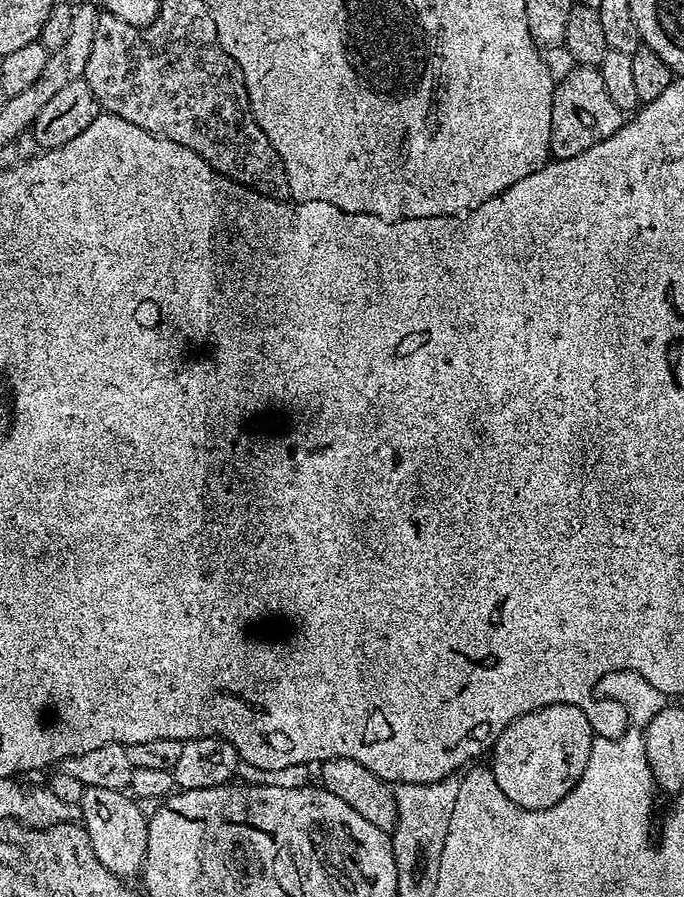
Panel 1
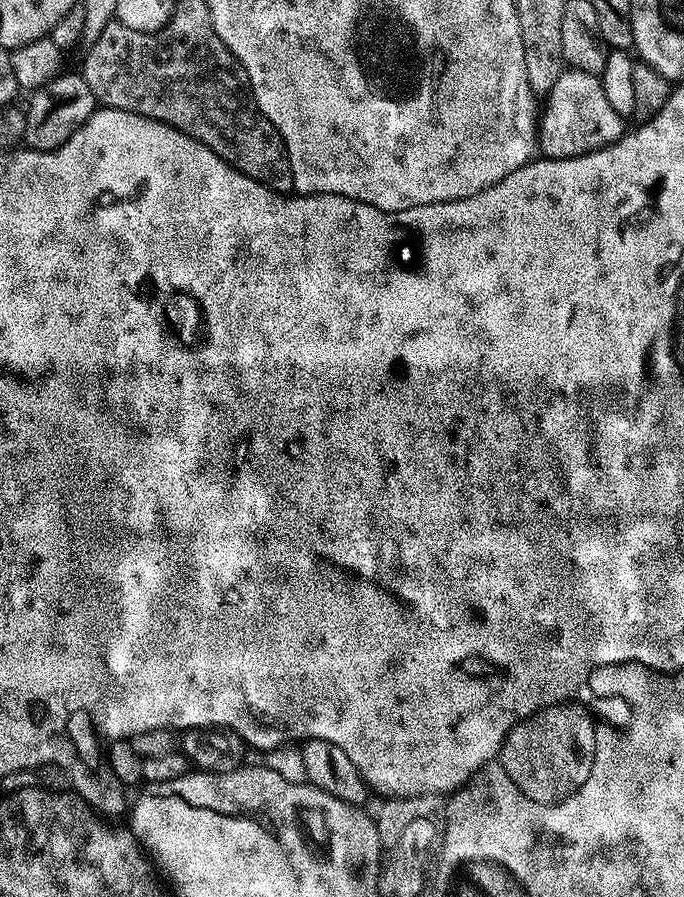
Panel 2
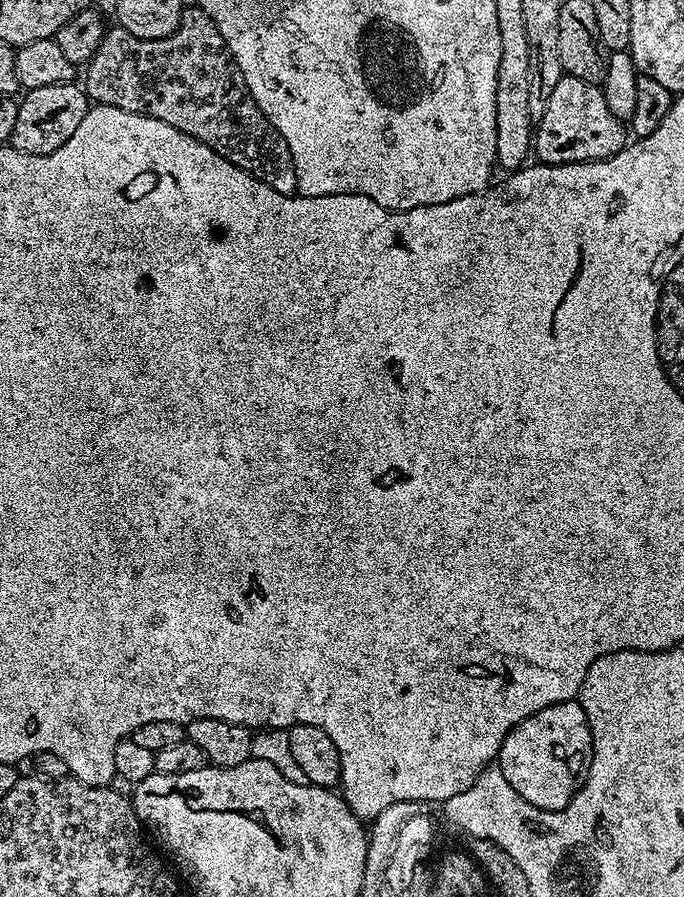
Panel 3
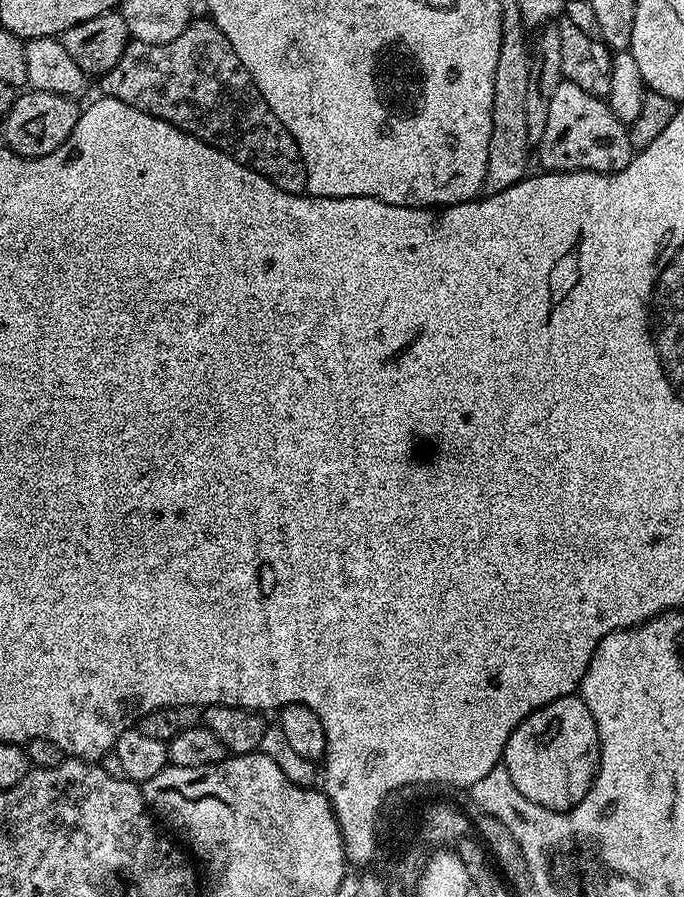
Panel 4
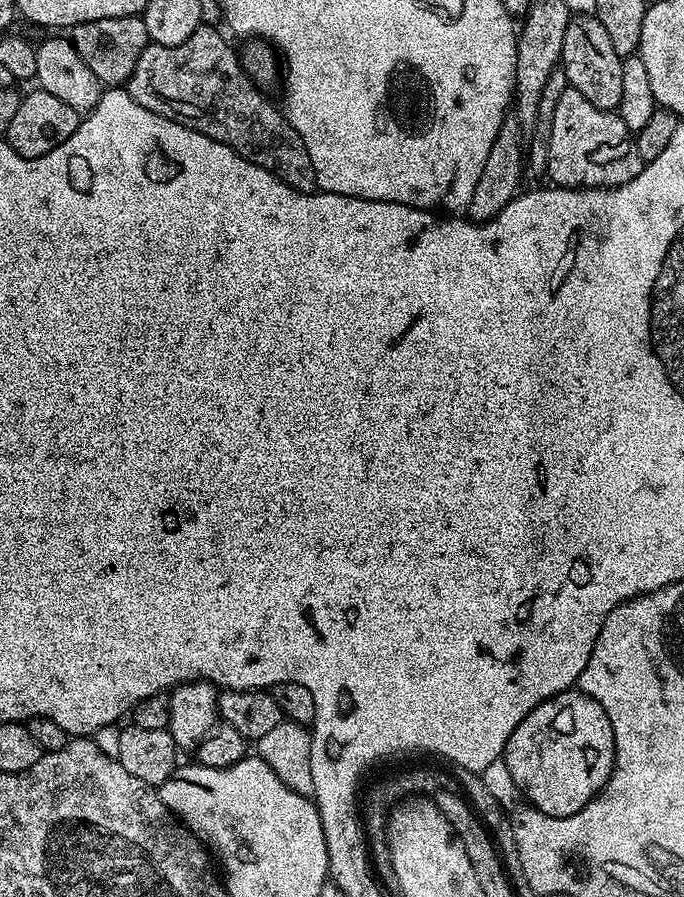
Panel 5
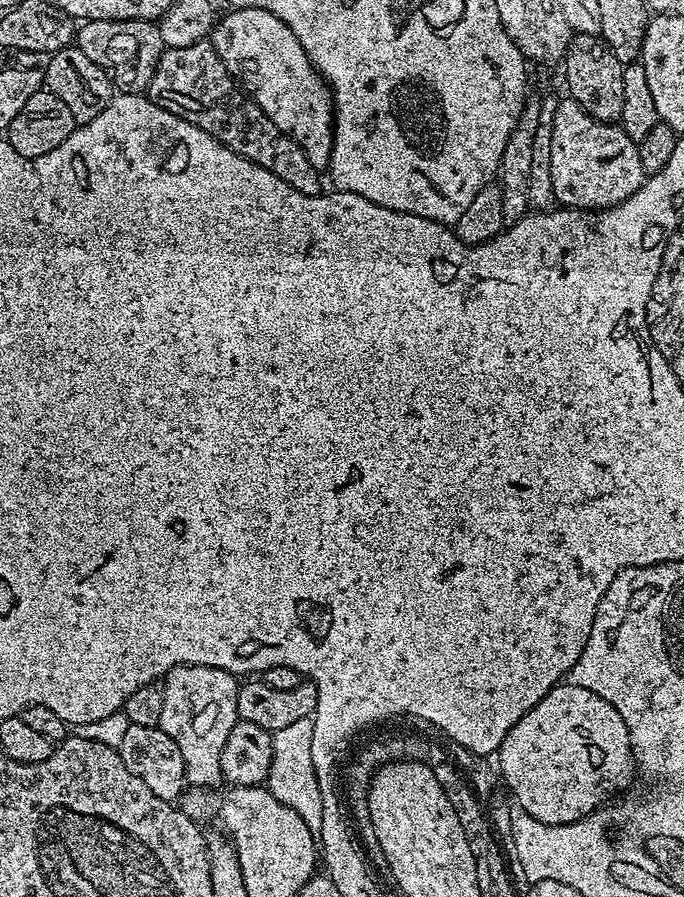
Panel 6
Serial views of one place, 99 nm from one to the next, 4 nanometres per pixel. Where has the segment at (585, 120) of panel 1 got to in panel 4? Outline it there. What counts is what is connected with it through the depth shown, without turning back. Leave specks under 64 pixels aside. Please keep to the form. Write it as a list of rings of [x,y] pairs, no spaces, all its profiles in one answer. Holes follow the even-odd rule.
[[[563,79],[548,103],[546,134],[538,145],[540,168],[549,172],[620,172],[632,160],[628,129],[610,110],[607,99],[586,94],[582,86]]]

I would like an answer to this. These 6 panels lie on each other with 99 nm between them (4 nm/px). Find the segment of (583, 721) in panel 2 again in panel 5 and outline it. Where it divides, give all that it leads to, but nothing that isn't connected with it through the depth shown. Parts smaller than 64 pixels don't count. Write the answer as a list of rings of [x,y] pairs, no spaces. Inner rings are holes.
[[[569,690],[543,700],[510,734],[502,757],[525,800],[547,816],[573,816],[600,795],[616,765],[614,730],[606,710],[585,692]]]

